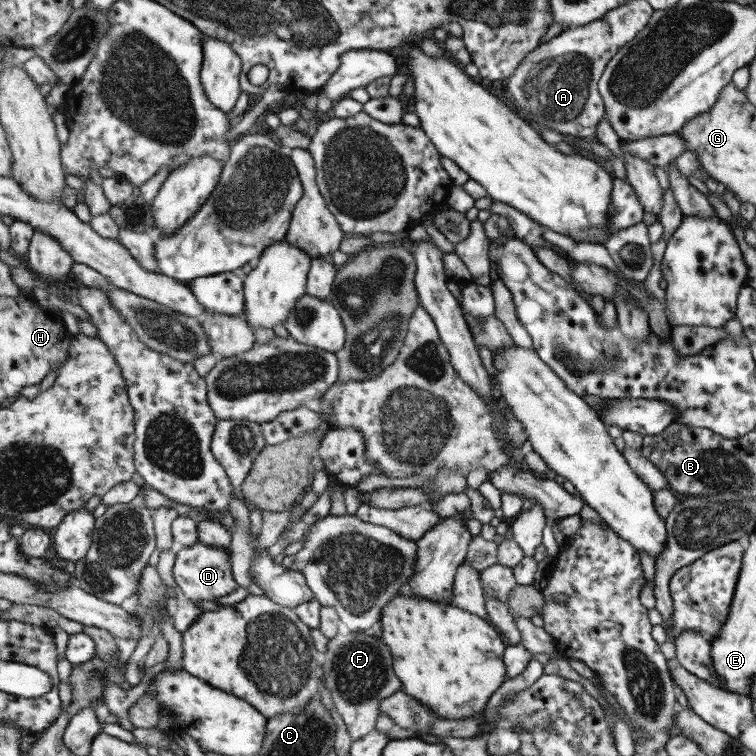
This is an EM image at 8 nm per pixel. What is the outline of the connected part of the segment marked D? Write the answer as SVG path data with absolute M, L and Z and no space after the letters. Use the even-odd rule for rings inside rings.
M201 541L187 548L177 548L174 562L174 578L183 592L183 597L197 603L200 600L216 600L237 590L238 581L234 578L232 549L208 546Z

